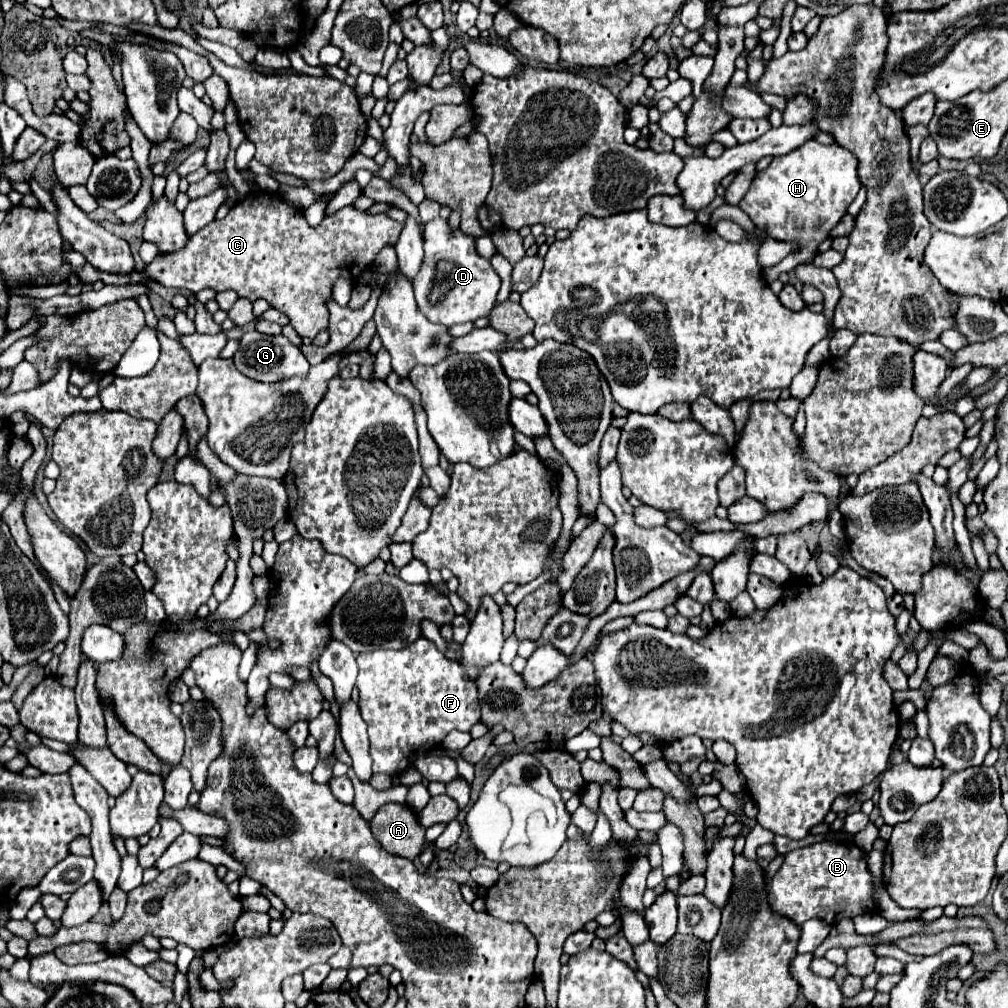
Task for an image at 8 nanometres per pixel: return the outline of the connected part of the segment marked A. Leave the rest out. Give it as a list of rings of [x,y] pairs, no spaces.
[[[385,803],[369,821],[373,837],[391,855],[415,861],[425,843],[425,827],[405,803]]]

